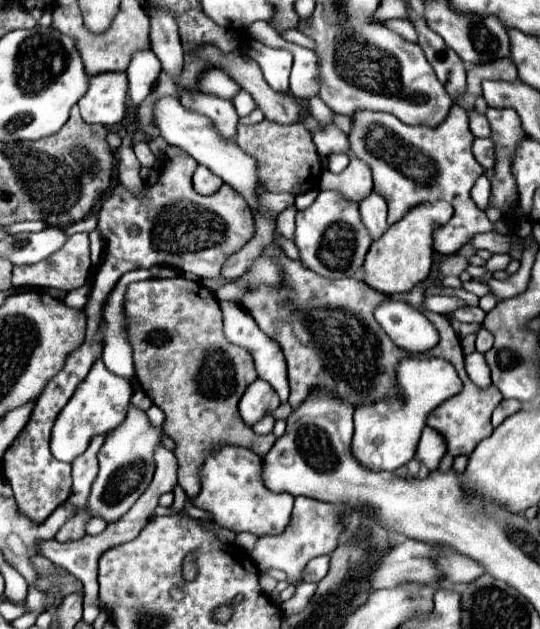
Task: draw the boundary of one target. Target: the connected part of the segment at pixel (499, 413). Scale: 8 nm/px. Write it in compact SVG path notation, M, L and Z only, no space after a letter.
M501 400L501 404L493 412L493 426L499 426L507 416L511 416L511 414L515 414L519 410L521 410L519 400Z

